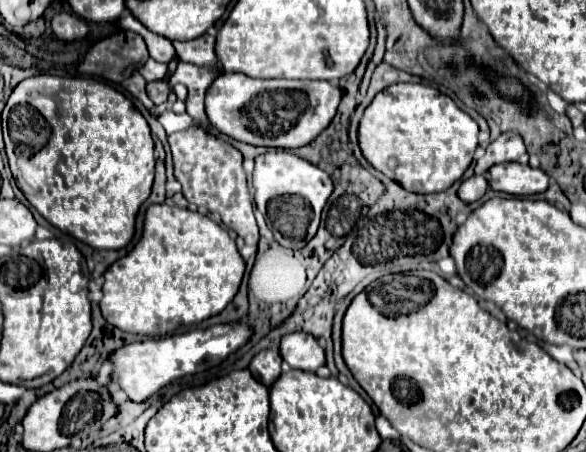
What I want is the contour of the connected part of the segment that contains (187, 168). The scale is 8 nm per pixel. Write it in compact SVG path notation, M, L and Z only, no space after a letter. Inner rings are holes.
M193 124L181 132L169 136L173 154L175 178L183 186L183 196L195 206L207 206L209 212L221 214L223 224L237 230L245 244L257 244L259 232L253 216L253 206L247 190L247 176L243 170L243 154L229 142L209 134L199 124Z

